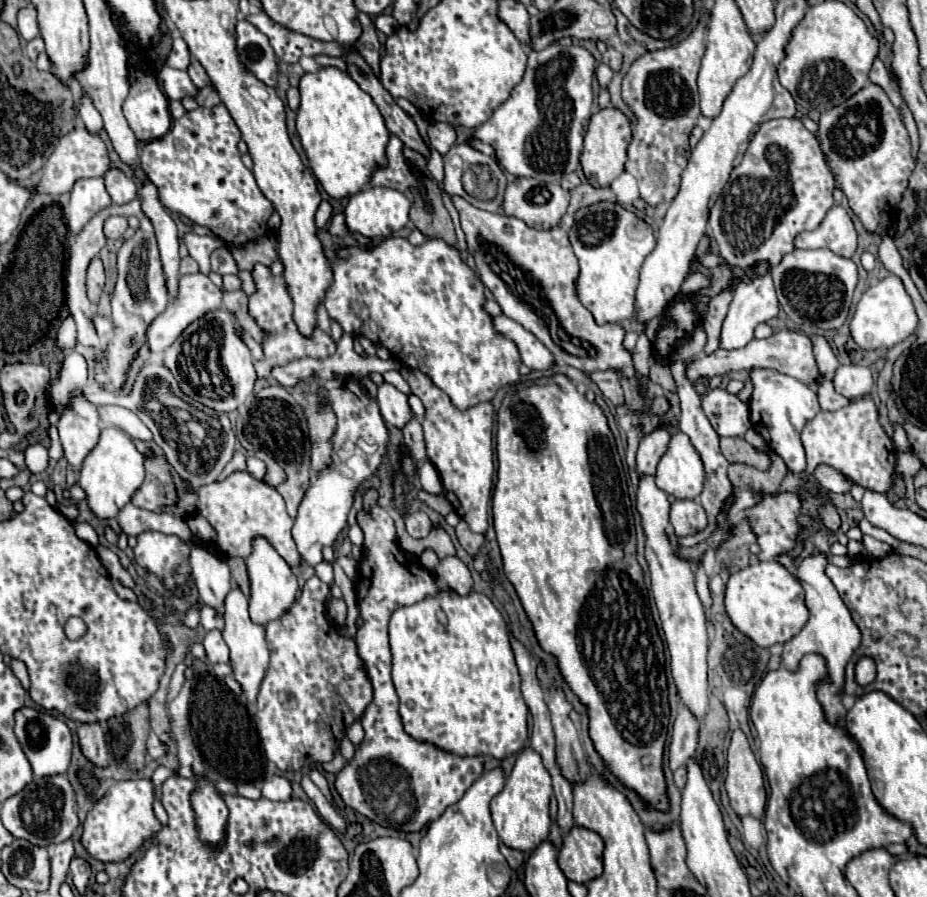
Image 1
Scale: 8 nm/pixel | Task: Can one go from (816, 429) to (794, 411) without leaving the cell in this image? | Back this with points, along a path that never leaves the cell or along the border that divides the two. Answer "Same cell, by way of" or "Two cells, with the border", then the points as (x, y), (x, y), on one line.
Two cells, with the border (806, 470), (806, 452), (801, 442), (801, 432), (821, 411)

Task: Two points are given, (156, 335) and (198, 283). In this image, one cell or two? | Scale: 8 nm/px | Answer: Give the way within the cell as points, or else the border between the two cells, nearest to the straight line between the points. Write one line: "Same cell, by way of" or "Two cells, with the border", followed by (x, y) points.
Same cell, by way of (182, 312)

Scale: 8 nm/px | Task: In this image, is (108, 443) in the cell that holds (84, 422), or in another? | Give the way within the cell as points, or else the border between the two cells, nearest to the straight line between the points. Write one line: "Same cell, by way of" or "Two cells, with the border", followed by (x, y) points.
Two cells, with the border (78, 473), (81, 471), (87, 456), (90, 456), (91, 450), (99, 443), (103, 426)

